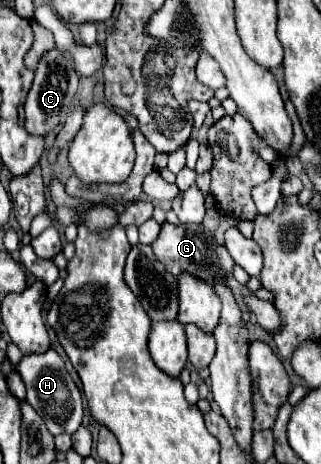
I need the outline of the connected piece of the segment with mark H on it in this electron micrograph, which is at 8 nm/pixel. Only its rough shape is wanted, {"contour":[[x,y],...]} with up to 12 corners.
{"contour":[[57,351],[25,355],[17,373],[51,435],[81,425],[83,401]]}

